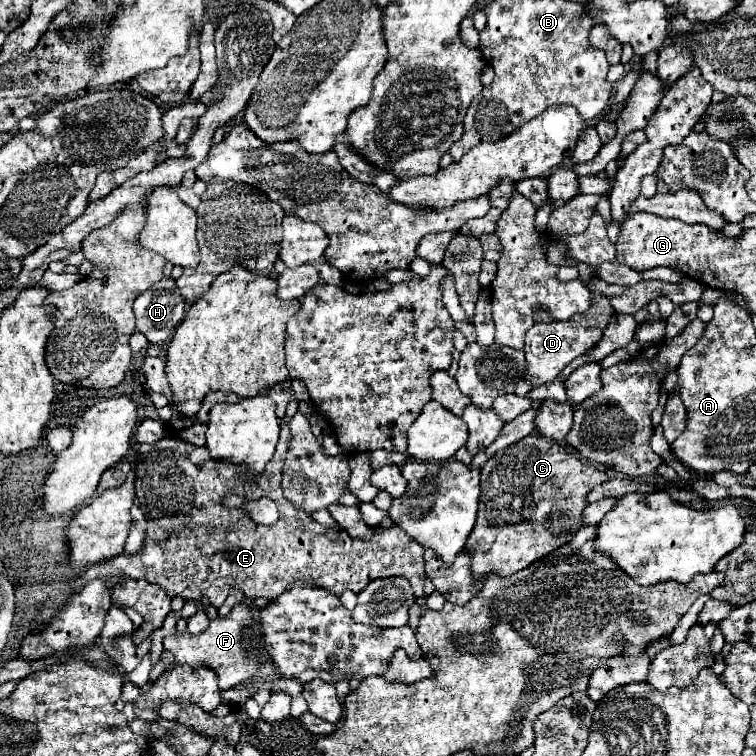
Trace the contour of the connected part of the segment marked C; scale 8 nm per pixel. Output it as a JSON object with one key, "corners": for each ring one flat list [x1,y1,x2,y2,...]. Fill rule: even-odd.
{"corners":[[530,435,502,449,490,461,486,461,480,473,480,481,482,481,482,495,480,495,478,519,466,543,466,549,474,555,472,573,512,575,528,567,536,559,542,559,544,555,552,553,560,545,572,541,574,533,582,527,582,511,588,505,586,497,590,489,610,481,610,475,602,469,596,469,592,463,584,461,570,447,558,445,556,441,550,441,540,435]]}

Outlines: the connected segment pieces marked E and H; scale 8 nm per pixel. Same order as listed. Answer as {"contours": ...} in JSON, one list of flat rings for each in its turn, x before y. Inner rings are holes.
{"contours":[[[168,437,162,439,160,443,154,443,154,445,140,445,140,461,134,465,134,469,136,469,136,497,138,497,140,507,142,507,142,511,144,511,144,515,146,515,146,521,148,521,148,531,146,531,144,547,142,547,140,553,136,553,136,555,118,555,118,557,114,557,112,561,100,561,98,565,90,565,90,567,88,567,84,573,80,573,80,577,74,581,74,591,80,591,88,581,92,581,92,579,96,579,96,577,102,579,102,581,108,579,108,577,134,577,134,579,146,579,146,581,150,581,150,583,162,587,168,597,180,595,180,597,184,597,184,599,194,599,194,601,208,599,210,605,220,607,220,605,224,603,224,599,228,597,228,591,230,591,232,587,242,589,244,595,250,597,250,599,262,597,262,599,274,601,274,599,278,599,278,597,290,587,290,583,294,583,294,581,298,581,298,583,308,583,308,585,318,585,320,589,326,589,326,591,330,591,330,593,334,593,334,595,340,595,340,593,346,591,346,589,350,589,350,591,354,591,354,593,360,593,370,581,374,581,374,579,378,579,378,577,380,577,380,579,382,579,382,577,404,577,404,579,408,579,408,581,412,583,416,597,422,597,422,595,424,595,424,559,422,559,424,549,422,549,422,545,418,545,416,541,410,541,410,537,406,537,406,533,404,533,402,529,398,529,398,525,392,527,392,529,388,529,388,531,378,529,378,535,376,535,374,541,358,541,358,539,352,539,344,529,340,529,340,525,334,525,334,529,322,527,322,525,316,523,310,515,302,513,300,509,294,509,292,503,288,503,288,501,278,501,278,499,284,499,282,489,280,489,280,475,282,475,284,459,286,459,286,453,274,453,272,461,266,465,266,469,264,469,254,481,238,481,238,469,234,469,234,465,226,465,226,461,214,461,214,459,210,457,210,453,208,453,206,447,196,447,196,445,188,443,188,441,168,439],[228,495,240,495,240,497,244,497,244,499,248,499,248,501,250,501,250,499,260,499,260,497,276,499,276,501,278,501,278,509,280,509,280,519,278,519,276,523,272,523,272,525,258,525,258,523,254,523,254,521,248,517,248,513,246,513,242,507,240,507,240,509,230,509,230,507,226,507,222,501,224,501,224,497,228,497]],[[162,277,150,289,146,289,142,295,138,295,134,301,134,315,136,315,136,329,142,331,150,343,154,343,154,345,166,343,172,337,174,329,184,319,184,297,178,293,174,279]]]}

